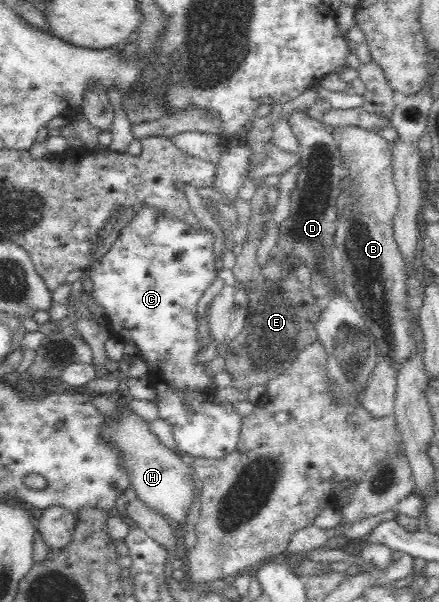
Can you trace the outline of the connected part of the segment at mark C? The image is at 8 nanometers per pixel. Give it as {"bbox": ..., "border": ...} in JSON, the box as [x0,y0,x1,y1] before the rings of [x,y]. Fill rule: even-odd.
{"bbox":[88,206,243,459],"border":[[[144,206],[136,209],[136,214],[130,219],[130,222],[119,232],[119,235],[114,241],[113,245],[109,248],[109,251],[103,255],[99,260],[95,261],[92,266],[92,271],[88,277],[92,282],[91,292],[88,293],[89,299],[91,299],[98,307],[104,309],[105,326],[104,328],[109,331],[110,336],[117,338],[120,341],[132,341],[139,349],[139,355],[144,359],[149,368],[149,374],[146,376],[147,383],[153,389],[155,393],[155,399],[153,400],[158,407],[158,413],[160,419],[167,421],[170,424],[173,438],[177,443],[177,449],[184,451],[184,453],[190,453],[196,458],[204,459],[222,459],[229,453],[232,453],[236,449],[238,439],[240,437],[240,429],[242,429],[243,417],[236,412],[233,403],[221,404],[216,399],[216,384],[215,377],[212,373],[209,373],[206,363],[200,362],[196,357],[202,353],[202,344],[198,342],[198,301],[202,299],[204,291],[210,287],[214,277],[217,276],[214,272],[214,254],[212,253],[212,247],[216,244],[216,237],[214,233],[207,227],[193,227],[184,220],[180,220],[176,217],[176,214],[168,212],[164,209],[153,208],[152,206]]]}

